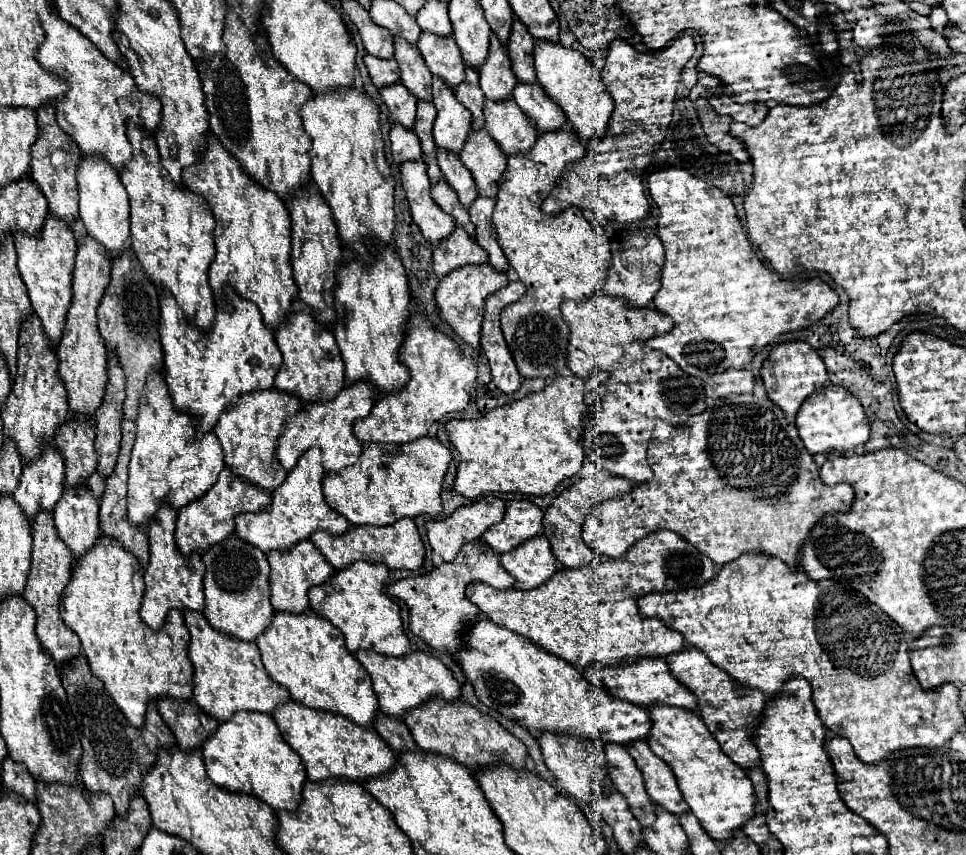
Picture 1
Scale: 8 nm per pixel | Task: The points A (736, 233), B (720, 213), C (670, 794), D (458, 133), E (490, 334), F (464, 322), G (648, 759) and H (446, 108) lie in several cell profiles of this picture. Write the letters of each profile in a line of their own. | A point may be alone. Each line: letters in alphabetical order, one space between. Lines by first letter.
A B
C G
D H
E
F

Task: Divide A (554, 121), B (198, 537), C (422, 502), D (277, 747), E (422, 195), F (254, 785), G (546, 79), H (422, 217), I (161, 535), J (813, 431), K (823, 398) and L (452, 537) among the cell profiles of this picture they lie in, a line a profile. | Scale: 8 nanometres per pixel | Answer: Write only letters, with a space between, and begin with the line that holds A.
A
B
C
D F
E H
G
I
J K
L

